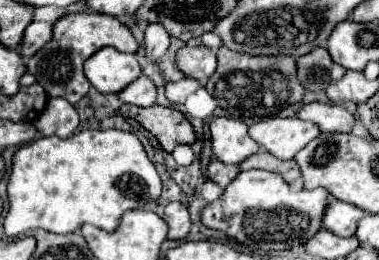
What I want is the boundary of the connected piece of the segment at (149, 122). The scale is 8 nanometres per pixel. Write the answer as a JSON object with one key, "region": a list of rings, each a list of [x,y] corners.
{"region":[[[122,104],[118,114],[138,120],[166,152],[172,152],[178,144],[194,144],[196,140],[194,128],[186,120],[186,116],[174,108],[158,104],[148,108],[136,108],[130,104]]]}

